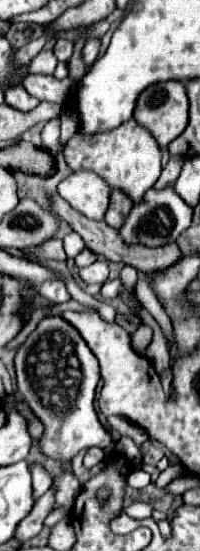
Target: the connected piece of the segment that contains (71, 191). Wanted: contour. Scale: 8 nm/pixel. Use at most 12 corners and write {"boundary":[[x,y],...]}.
{"boundary":[[75,171],[59,195],[93,221],[105,217],[111,189],[93,171]]}

